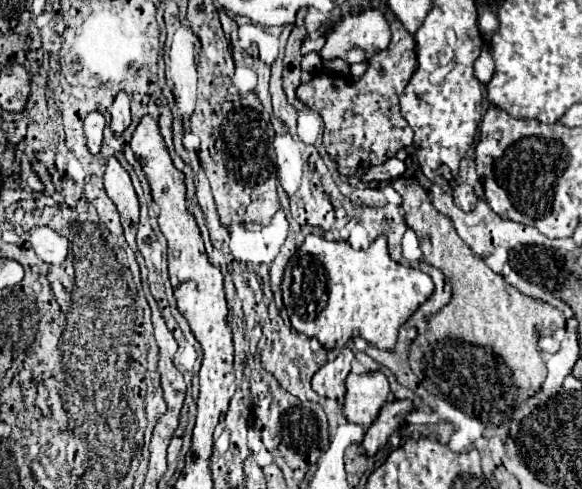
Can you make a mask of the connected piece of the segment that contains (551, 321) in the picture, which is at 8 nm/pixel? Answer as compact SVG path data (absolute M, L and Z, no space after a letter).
M396 179L392 185L404 199L402 209L406 213L406 223L418 235L426 263L438 267L452 281L450 303L434 313L426 323L426 331L418 333L416 339L412 339L410 343L410 367L416 377L422 377L422 385L428 393L490 425L506 423L512 417L514 409L518 409L528 397L532 397L546 379L546 363L536 347L538 335L552 335L556 329L566 325L566 317L554 305L536 301L520 289L512 287L502 275L494 273L480 257L476 257L470 247L458 237L452 221L434 209L428 193L416 179Z

